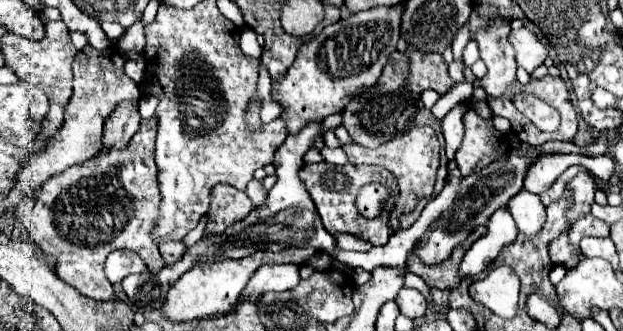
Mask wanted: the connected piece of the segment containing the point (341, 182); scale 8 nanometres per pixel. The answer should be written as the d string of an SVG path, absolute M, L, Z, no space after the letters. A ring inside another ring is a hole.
M313 163L313 165L303 165L299 171L299 177L305 185L305 189L309 191L311 199L317 205L317 213L325 225L325 229L337 237L339 233L351 233L361 237L363 241L371 241L373 245L385 245L389 239L389 217L381 217L381 223L369 223L367 219L363 219L357 213L355 207L355 197L359 193L359 189L365 183L377 181L377 183L387 183L387 185L397 185L393 173L389 173L385 167L375 167L375 165L353 165L353 163L345 163L345 165L333 165L333 163ZM311 171L317 171L315 175L309 175Z

